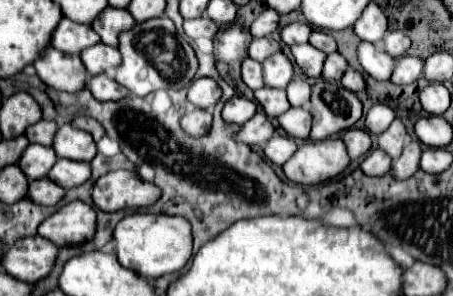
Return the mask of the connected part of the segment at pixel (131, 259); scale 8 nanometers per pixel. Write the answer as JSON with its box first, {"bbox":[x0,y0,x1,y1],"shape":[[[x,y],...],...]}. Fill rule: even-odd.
{"bbox":[114,214,192,278],"shape":[[[130,214],[118,222],[114,230],[114,240],[120,264],[144,278],[160,278],[180,272],[192,256],[192,226],[182,216]]]}

